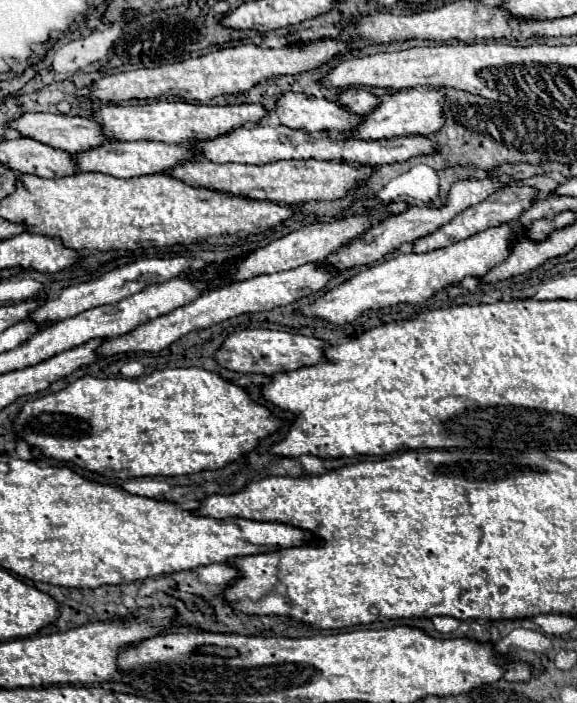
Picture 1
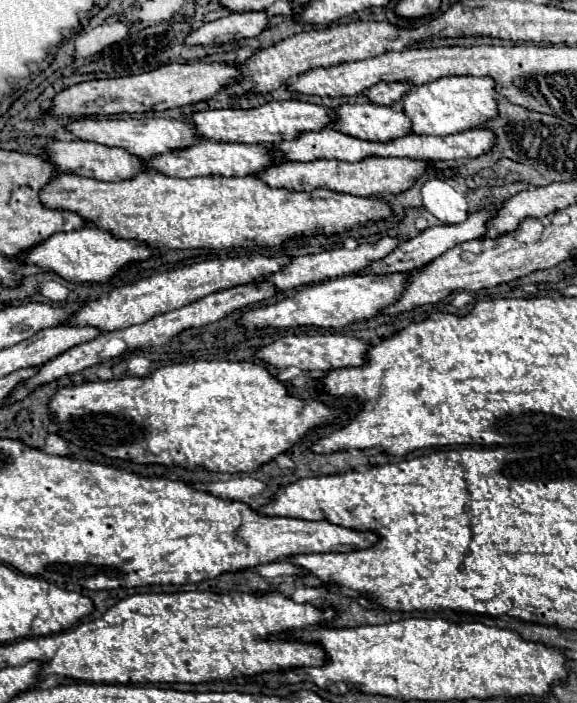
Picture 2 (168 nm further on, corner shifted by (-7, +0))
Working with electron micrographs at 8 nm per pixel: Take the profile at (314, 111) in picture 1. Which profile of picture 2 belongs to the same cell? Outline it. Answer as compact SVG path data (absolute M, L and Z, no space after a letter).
M402 100L393 107L374 103L340 105L336 109L336 121L330 127L358 139L382 143L412 133L412 121L403 113Z

